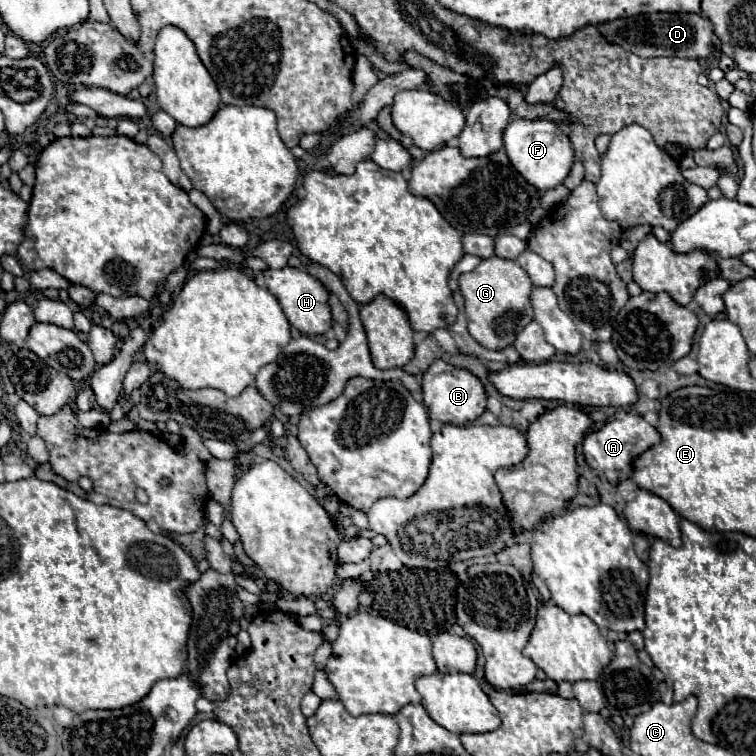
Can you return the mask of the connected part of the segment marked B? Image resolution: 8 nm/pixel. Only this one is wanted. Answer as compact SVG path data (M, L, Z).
M435 360L423 374L423 404L429 410L431 420L447 424L475 422L487 408L487 394L483 384L467 370L455 368L443 360Z

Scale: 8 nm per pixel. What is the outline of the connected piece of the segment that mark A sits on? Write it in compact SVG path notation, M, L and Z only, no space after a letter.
M627 412L623 418L615 418L611 422L607 422L603 428L591 432L585 436L583 444L581 444L581 450L583 450L583 456L589 464L591 470L595 470L599 474L599 478L611 482L611 484L617 484L621 480L627 480L631 470L629 470L629 464L635 456L639 456L641 452L645 452L647 448L655 446L659 442L659 434L657 430L647 424L641 414L637 412Z

